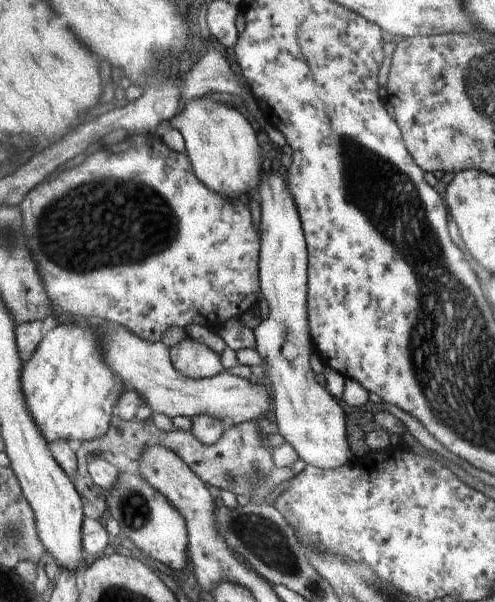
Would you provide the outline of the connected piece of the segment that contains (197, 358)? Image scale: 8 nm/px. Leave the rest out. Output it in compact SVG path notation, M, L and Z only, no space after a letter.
M188 334L182 342L169 348L169 356L172 358L172 364L182 374L194 379L211 378L222 372L220 356Z

